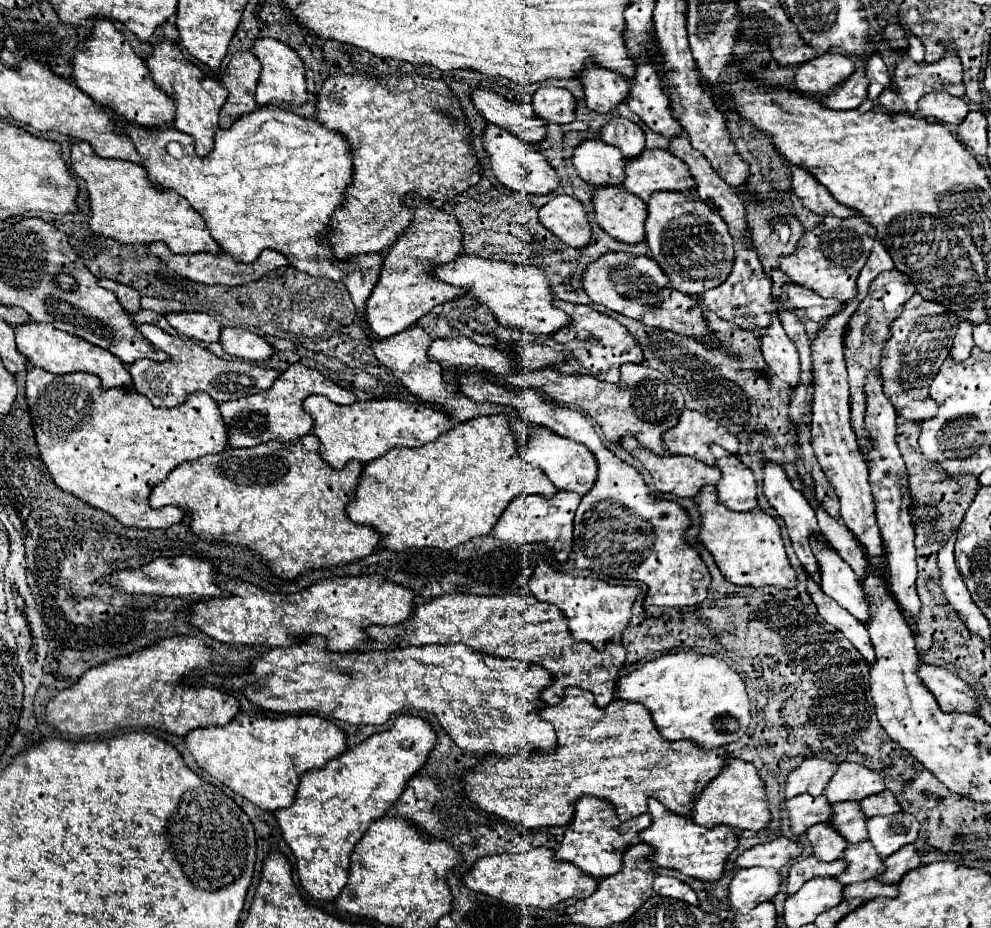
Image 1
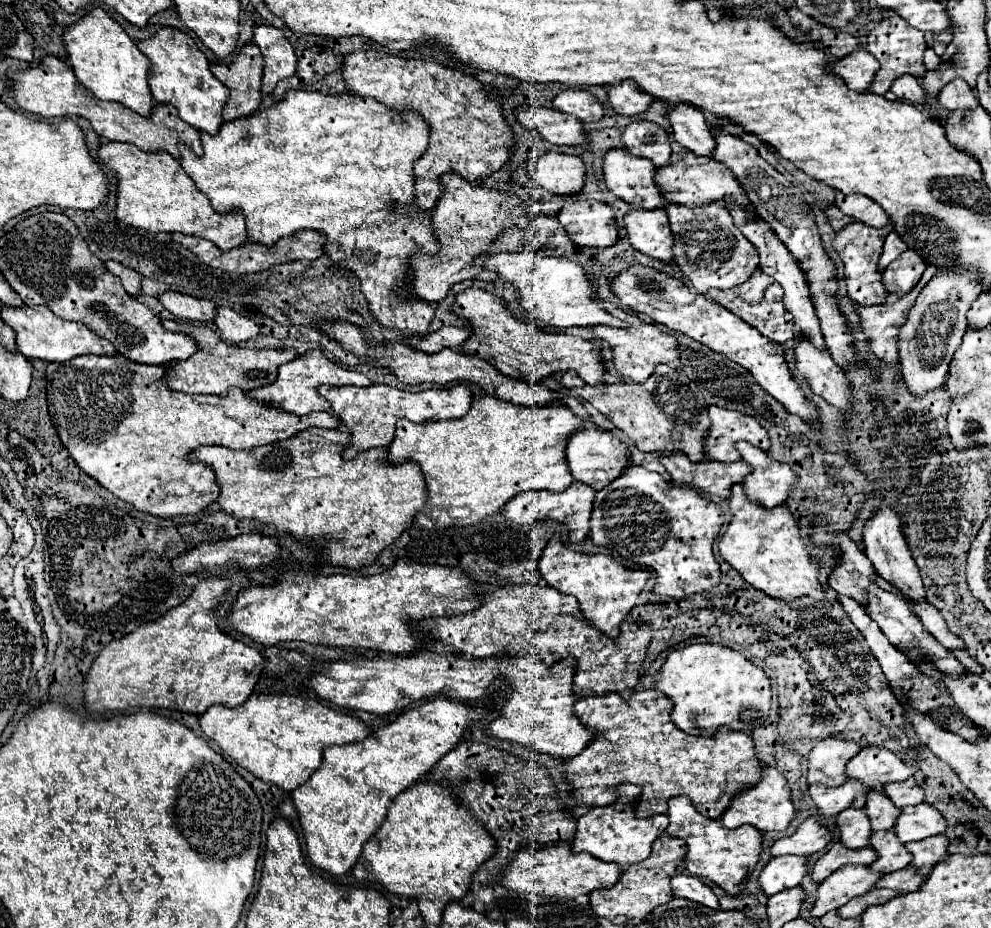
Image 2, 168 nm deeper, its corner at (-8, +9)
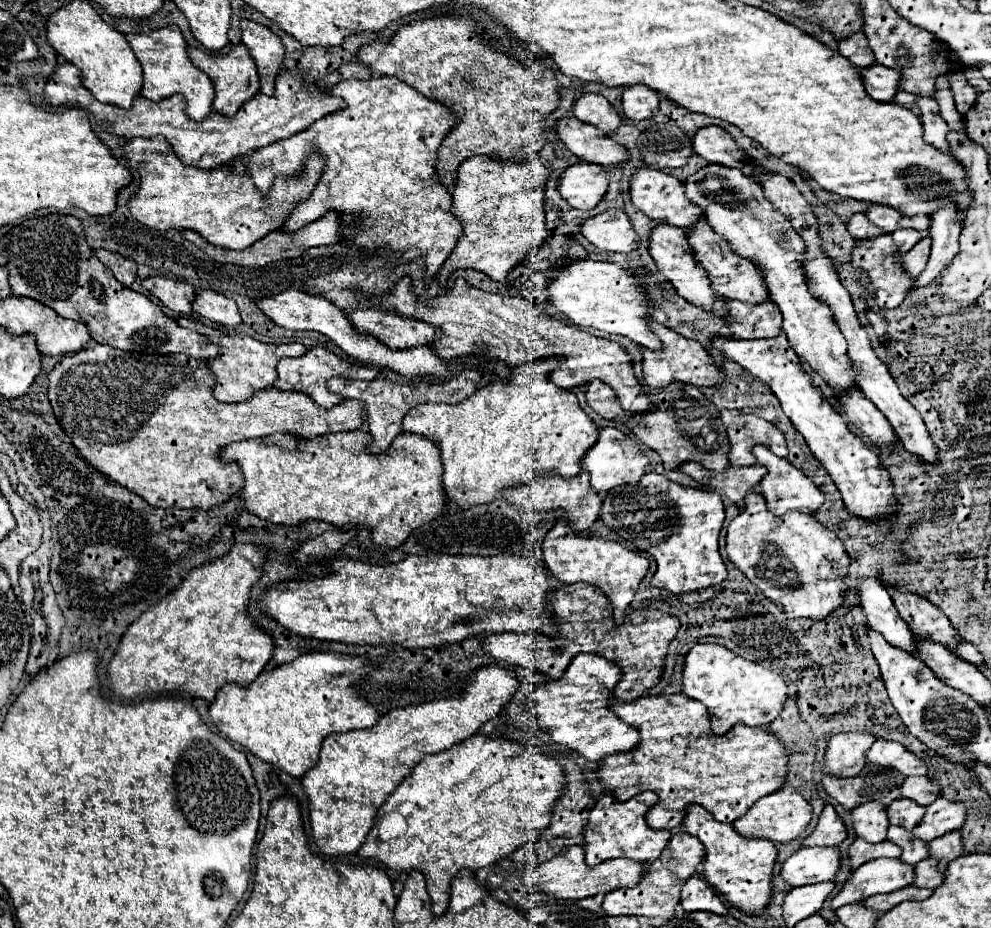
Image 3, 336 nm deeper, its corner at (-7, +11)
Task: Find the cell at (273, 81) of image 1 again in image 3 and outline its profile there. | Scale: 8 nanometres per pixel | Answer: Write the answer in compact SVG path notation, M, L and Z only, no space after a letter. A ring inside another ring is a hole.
M241 20L241 42L249 48L249 54L257 66L261 92L273 96L275 76L283 68L283 44L263 24Z

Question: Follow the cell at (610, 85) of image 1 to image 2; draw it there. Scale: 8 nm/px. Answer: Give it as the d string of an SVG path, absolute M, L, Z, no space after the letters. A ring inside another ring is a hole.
M620 82L620 86L610 86L608 88L608 104L624 116L636 116L644 110L648 110L648 106L652 104L652 96L644 94L644 90L640 90L640 86L636 86L636 82Z

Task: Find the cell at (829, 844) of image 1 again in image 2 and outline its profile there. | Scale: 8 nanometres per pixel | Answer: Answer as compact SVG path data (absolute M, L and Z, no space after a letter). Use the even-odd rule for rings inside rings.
M842 810L836 816L836 830L840 834L840 844L846 848L864 848L872 834L870 822L864 810Z

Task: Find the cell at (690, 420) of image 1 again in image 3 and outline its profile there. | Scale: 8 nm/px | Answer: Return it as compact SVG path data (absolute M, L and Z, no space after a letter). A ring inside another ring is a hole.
M723 410L721 420L727 426L731 452L729 460L731 466L753 466L757 464L753 456L753 446L765 444L771 448L771 452L779 458L787 458L787 442L781 430L777 430L771 422L747 414L743 410Z

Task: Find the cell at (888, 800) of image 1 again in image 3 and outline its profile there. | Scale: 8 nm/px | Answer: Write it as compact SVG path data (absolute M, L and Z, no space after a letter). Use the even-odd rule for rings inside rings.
M911 776L903 782L901 792L905 798L915 800L919 806L927 806L939 798L941 788L929 776Z

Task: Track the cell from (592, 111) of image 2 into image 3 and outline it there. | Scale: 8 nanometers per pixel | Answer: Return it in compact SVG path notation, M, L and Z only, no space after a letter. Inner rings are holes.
M585 94L573 106L575 118L597 126L601 132L611 134L621 124L621 114L599 94Z

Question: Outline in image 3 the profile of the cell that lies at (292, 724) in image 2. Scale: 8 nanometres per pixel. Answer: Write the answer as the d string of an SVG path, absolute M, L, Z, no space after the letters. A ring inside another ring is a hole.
M307 652L293 662L263 670L247 688L225 684L211 702L209 714L233 744L301 778L317 762L325 736L377 724L377 708L359 696L355 686L355 680L369 678L373 666L375 662L367 656Z

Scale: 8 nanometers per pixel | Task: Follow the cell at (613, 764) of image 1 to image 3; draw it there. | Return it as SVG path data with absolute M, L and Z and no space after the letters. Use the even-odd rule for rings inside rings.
M685 694L643 696L633 702L611 704L611 710L639 728L641 742L627 754L601 760L599 782L619 800L629 800L647 790L655 792L659 804L647 812L647 824L653 830L679 828L691 804L707 808L719 822L735 822L751 804L787 782L787 750L775 734L767 728L737 724L725 736L717 736L711 732L705 706Z

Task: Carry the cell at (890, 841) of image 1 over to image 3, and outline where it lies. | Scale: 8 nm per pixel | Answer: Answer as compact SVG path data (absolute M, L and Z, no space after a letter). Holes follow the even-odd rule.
M937 798L933 804L927 806L927 814L923 822L913 828L913 834L915 838L929 842L947 832L961 830L961 826L965 824L965 818L967 818L967 810L963 804L947 798Z

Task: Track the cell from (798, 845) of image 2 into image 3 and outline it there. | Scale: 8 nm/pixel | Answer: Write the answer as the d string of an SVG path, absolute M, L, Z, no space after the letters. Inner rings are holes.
M827 804L821 812L819 824L815 828L815 832L805 838L805 846L837 846L847 838L847 828L843 824L843 820L837 816L835 808L831 804Z

